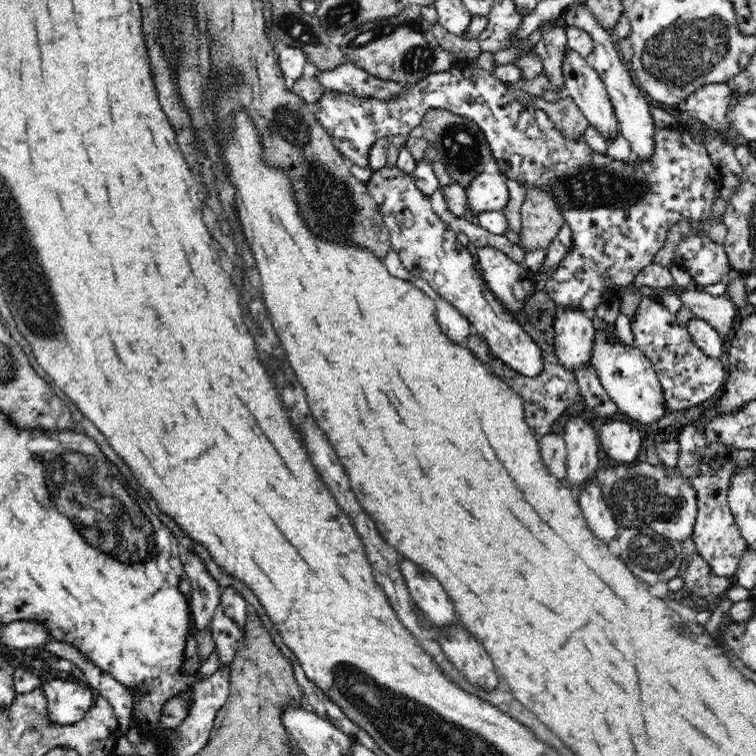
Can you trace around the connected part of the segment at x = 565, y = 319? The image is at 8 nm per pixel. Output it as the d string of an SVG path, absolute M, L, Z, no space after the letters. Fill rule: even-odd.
M565 308L564 312L555 318L553 328L555 330L553 346L559 364L572 372L580 365L588 364L594 344L594 335L597 331L594 329L591 315L578 308Z

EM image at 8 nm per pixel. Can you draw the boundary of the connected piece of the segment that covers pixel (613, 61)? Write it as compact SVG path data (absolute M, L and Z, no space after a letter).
M585 3L568 6L563 14L565 16L565 27L581 28L592 37L593 55L590 57L590 64L598 71L600 78L604 81L619 122L619 131L630 143L633 155L640 161L648 160L655 147L655 132L657 129L651 115L652 104L630 77L628 67L624 65L624 60L619 56L613 37L608 32L608 29L602 28L598 24L598 20L592 15Z

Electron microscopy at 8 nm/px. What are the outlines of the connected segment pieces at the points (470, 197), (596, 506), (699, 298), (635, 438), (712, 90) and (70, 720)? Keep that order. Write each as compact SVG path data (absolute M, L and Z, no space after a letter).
M481 172L465 188L467 203L477 213L502 210L508 204L507 178L500 172Z
M596 478L590 480L576 494L578 494L578 502L580 502L580 508L584 512L588 527L592 528L592 532L600 538L600 542L608 544L612 539L616 539L620 528L604 500Z
M696 286L683 289L678 295L694 318L710 324L723 339L728 336L733 328L737 307L726 295L712 296Z
M608 419L598 432L600 448L611 460L622 464L637 462L642 448L640 431L628 422Z
M710 83L698 88L681 105L685 118L706 127L712 133L725 130L729 104L730 83Z
M50 680L44 684L48 696L48 719L53 724L75 724L95 703L96 694L66 680Z

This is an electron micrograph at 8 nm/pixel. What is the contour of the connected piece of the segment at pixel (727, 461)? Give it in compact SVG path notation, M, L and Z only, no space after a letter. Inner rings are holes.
M692 425L684 426L677 441L680 443L681 451L676 467L681 478L688 479L689 486L696 494L697 516L692 539L695 542L697 554L708 563L716 575L724 578L734 576L747 544L728 506L729 478L732 477L736 467L743 467L750 463L754 465L755 451L710 443L704 435L704 429L699 430Z

